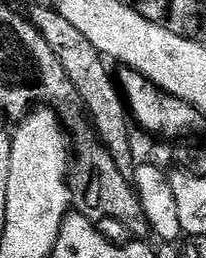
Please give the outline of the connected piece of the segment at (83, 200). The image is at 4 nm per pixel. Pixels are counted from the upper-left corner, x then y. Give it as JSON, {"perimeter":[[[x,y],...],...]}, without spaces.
{"perimeter":[[[81,129],[77,133],[77,141],[75,139],[75,164],[69,175],[72,208],[94,223],[118,221],[123,228],[130,229],[137,236],[134,238],[148,238],[151,230],[141,201],[137,197],[137,191],[133,188],[133,182],[125,179],[122,172],[115,167],[113,158],[98,140],[97,135],[91,131],[88,133]]]}

